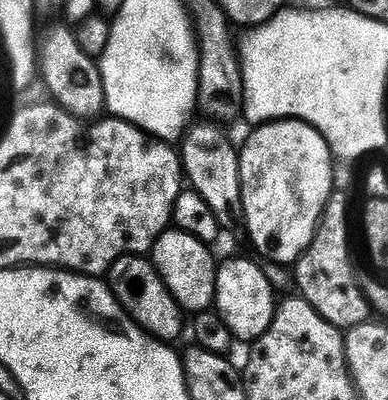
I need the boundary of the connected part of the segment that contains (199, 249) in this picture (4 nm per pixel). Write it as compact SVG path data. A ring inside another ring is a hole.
M171 227L165 229L156 239L152 260L168 291L187 314L204 313L213 306L219 262L211 252L211 246L196 239L196 235L188 235L183 229Z

